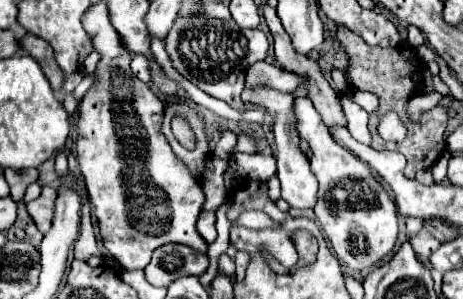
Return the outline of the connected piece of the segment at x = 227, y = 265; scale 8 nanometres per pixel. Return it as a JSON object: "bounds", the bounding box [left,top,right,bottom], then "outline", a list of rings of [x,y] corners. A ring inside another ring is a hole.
{"bounds":[219,254,235,278],"outline":[[[227,254],[219,256],[219,272],[227,274],[227,278],[235,278],[235,260]]]}

